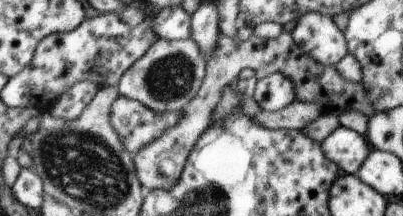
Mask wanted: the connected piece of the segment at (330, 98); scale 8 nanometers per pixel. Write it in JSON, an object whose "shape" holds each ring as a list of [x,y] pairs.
{"shape":[[[282,32],[276,39],[261,39],[252,35],[244,42],[236,42],[220,34],[214,54],[206,59],[206,77],[203,79],[203,84],[195,98],[183,108],[183,117],[175,126],[165,130],[155,142],[148,143],[148,146],[133,156],[136,176],[139,177],[140,184],[145,190],[166,192],[179,181],[192,147],[211,125],[211,114],[222,91],[228,85],[232,85],[243,68],[251,68],[255,72],[256,79],[275,72],[282,73],[294,85],[295,100],[314,103],[321,108],[320,115],[332,113],[338,116],[349,110],[368,117],[375,113],[371,107],[372,103],[367,99],[367,90],[361,82],[347,81],[331,66],[315,63],[310,56],[300,51],[291,39],[291,33]]]}

